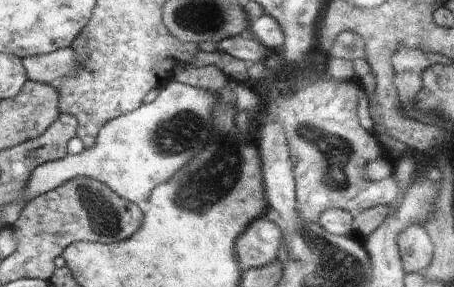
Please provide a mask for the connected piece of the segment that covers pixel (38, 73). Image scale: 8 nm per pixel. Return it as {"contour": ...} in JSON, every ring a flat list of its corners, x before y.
{"contour":[[61,49,49,55,39,55,39,57,27,57,23,59,23,67,27,71,27,77,31,81,41,81,41,83,53,83,61,79,63,75,71,75,77,65,77,53,73,49]]}

